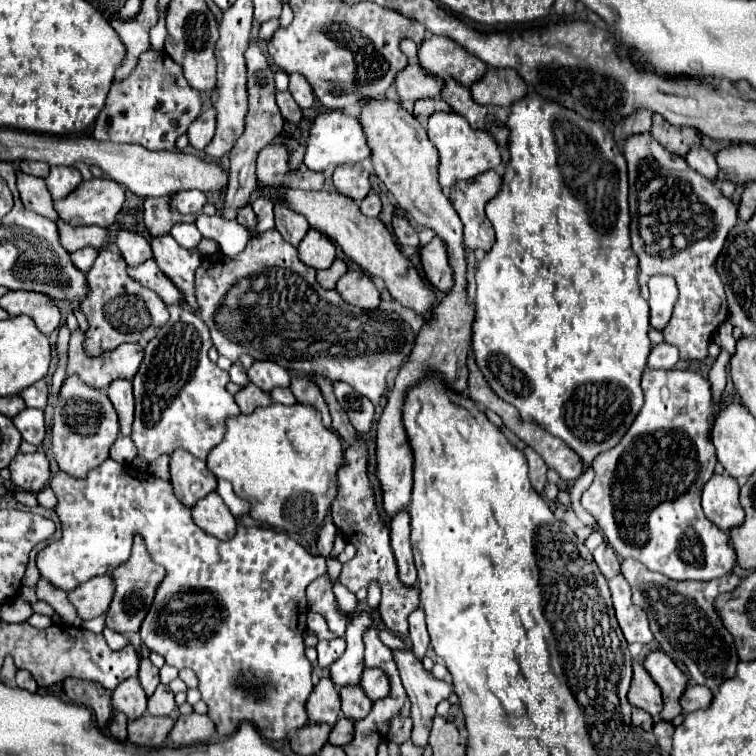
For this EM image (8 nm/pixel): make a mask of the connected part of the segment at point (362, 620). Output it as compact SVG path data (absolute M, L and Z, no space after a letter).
M362 612L356 614L354 620L348 624L346 630L346 652L330 666L330 680L336 686L354 686L360 682L362 678L362 670L364 670L364 642L362 642L362 634L364 628L370 628L372 618L370 614Z

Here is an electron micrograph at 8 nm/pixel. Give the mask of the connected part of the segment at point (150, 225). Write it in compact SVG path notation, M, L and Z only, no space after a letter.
M168 196L164 200L144 200L144 222L148 232L152 232L154 236L168 234L172 226L178 222L186 222L186 224L196 222L194 214L180 216L180 214L168 212L168 200L170 200Z

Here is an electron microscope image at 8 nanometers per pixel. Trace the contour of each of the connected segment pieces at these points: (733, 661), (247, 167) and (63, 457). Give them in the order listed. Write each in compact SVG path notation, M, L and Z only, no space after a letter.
M636 560L622 562L622 574L632 588L632 602L648 614L650 630L662 650L678 664L688 670L688 676L712 692L718 692L720 684L734 678L740 662L732 634L724 628L722 618L714 606L714 600L722 592L734 592L740 586L740 578L730 572L716 580L694 582L694 580L672 580L664 574L650 572Z
M250 40L250 48L246 50L246 66L248 66L248 114L246 114L246 128L244 134L236 140L234 148L230 150L230 182L226 190L226 200L220 210L220 216L226 220L236 220L240 208L250 204L250 197L257 188L256 158L258 152L274 142L284 132L284 120L274 100L274 72L270 70L268 58L264 50Z
M68 376L60 388L52 422L52 452L60 470L84 478L92 468L108 458L108 450L118 438L118 416L104 390L84 384L78 376Z

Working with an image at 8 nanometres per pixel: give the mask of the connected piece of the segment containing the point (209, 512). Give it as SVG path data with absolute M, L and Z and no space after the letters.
M210 492L204 500L200 500L192 508L192 520L204 532L208 532L220 540L228 540L236 534L234 516L230 514L228 506L218 496L218 492Z

